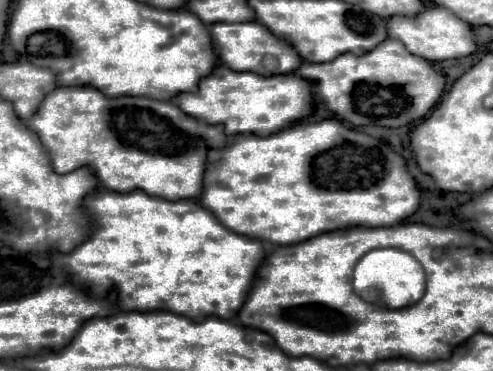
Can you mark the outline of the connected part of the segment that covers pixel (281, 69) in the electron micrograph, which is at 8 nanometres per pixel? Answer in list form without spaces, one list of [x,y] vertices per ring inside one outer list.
[[[246,21],[246,23],[214,23],[210,27],[212,45],[216,49],[218,61],[226,67],[232,67],[232,71],[252,71],[258,75],[272,76],[294,73],[302,59],[300,55],[282,39],[274,37],[264,25],[258,21]]]

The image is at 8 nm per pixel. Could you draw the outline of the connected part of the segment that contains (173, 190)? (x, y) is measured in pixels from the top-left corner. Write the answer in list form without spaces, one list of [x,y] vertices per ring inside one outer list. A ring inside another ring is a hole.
[[[56,87],[26,123],[44,139],[56,171],[92,167],[100,175],[100,187],[108,191],[128,193],[140,189],[162,199],[200,197],[206,153],[228,143],[220,125],[208,125],[188,115],[184,119],[178,105],[170,101],[148,97],[108,99],[94,87]],[[140,117],[150,117],[150,123],[140,123]]]

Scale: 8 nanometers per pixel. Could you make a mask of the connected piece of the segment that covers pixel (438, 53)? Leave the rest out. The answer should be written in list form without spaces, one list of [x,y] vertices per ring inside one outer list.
[[[428,7],[420,15],[394,15],[392,19],[386,19],[388,23],[388,37],[390,39],[400,39],[412,55],[420,55],[422,59],[428,61],[444,61],[444,59],[456,59],[456,57],[466,57],[470,55],[476,45],[474,45],[474,33],[468,23],[452,15],[444,7]]]

